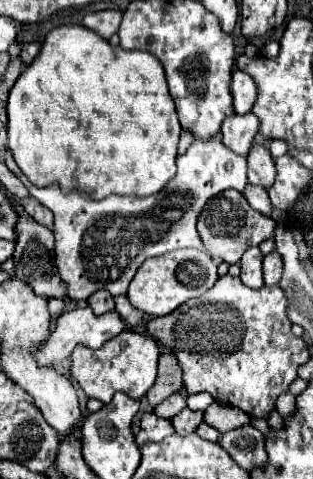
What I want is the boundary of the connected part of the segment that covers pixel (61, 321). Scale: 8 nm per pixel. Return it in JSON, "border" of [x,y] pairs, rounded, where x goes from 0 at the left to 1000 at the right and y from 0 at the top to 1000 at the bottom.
{"border":[[[249,641],[249,645],[236,645],[236,649],[204,649],[204,653],[179,666],[173,687],[160,691],[160,699],[153,699],[147,716],[134,720],[134,729],[121,729],[121,737],[109,741],[109,749],[121,754],[121,762],[160,762],[160,766],[173,766],[179,758],[217,749],[224,737],[230,737],[230,729],[236,729],[249,716],[262,716],[262,720],[275,720],[275,724],[288,724],[288,729],[313,729],[313,724],[326,724],[345,708],[371,704],[371,699],[377,699],[383,691],[396,691],[396,687],[403,687],[403,678],[396,678],[390,670],[377,670],[377,653],[371,653],[371,649],[351,649],[351,653],[339,653],[339,658],[300,658],[288,641]]]}

